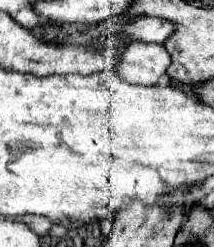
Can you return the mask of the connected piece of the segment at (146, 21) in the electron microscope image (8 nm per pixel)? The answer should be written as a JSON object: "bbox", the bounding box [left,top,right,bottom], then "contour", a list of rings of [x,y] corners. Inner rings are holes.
{"bbox":[124,16,174,44],"contour":[[[138,16],[130,24],[126,24],[124,30],[134,40],[162,44],[174,32],[174,22],[168,22],[162,18],[152,18],[152,16]]]}

